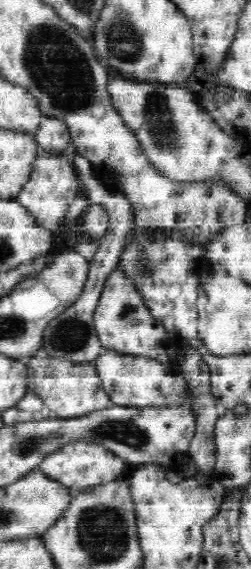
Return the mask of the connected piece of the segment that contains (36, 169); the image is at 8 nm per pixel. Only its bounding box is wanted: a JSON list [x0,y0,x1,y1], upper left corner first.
[16,153,82,231]

